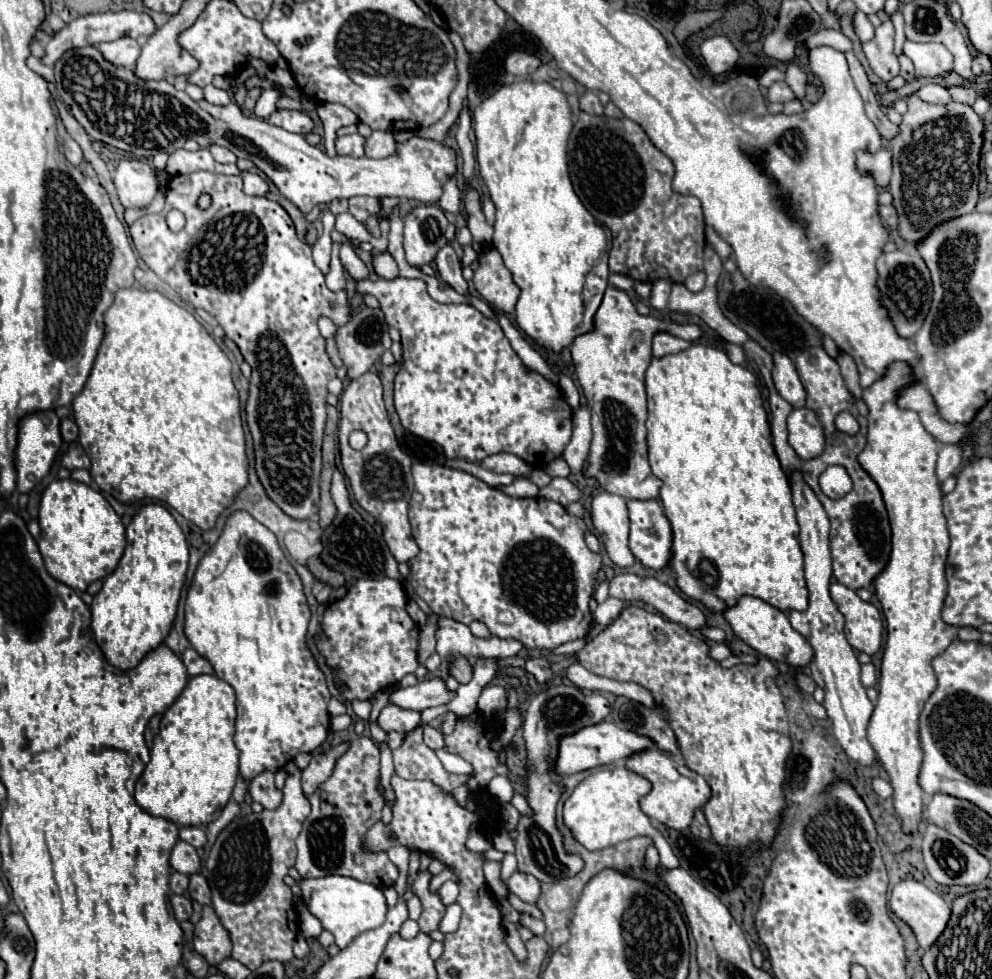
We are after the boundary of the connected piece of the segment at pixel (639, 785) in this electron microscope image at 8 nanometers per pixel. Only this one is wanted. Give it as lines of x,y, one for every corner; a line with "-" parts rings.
618,763
614,769
594,771
574,789
574,793
564,803
564,823
572,829
574,837
590,851
604,849
608,845
616,845
638,835
646,835
660,851
660,861
664,863
664,867
678,867
678,859
672,853
668,841
662,837
662,833
658,833
658,829
652,827
650,819
640,809
640,799
648,795
650,789
652,783
646,777
630,771
624,763

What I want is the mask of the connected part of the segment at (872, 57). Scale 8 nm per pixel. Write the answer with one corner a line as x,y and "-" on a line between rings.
884,21
880,27
876,27
876,35
872,41
864,43
864,53
868,57
868,63
872,71
888,83
900,73
898,57
894,55
894,27
890,21

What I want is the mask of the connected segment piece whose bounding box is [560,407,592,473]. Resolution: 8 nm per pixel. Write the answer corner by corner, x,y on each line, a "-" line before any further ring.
580,407
574,413
574,433
566,449
562,451
562,459
568,463
570,473
580,473
584,469
584,463
588,459
592,441
592,429
590,429
590,409

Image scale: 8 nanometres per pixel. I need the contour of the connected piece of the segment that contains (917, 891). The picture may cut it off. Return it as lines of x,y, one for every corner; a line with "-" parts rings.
914,879
900,881
892,889
890,907
896,913
896,917
900,917
902,921
906,921
912,927
912,931
914,931
922,949
930,949
938,941
938,937
944,933
944,929
948,927
948,921
952,917
952,905
946,903
938,893
930,891
928,887
924,887
922,883
914,881

